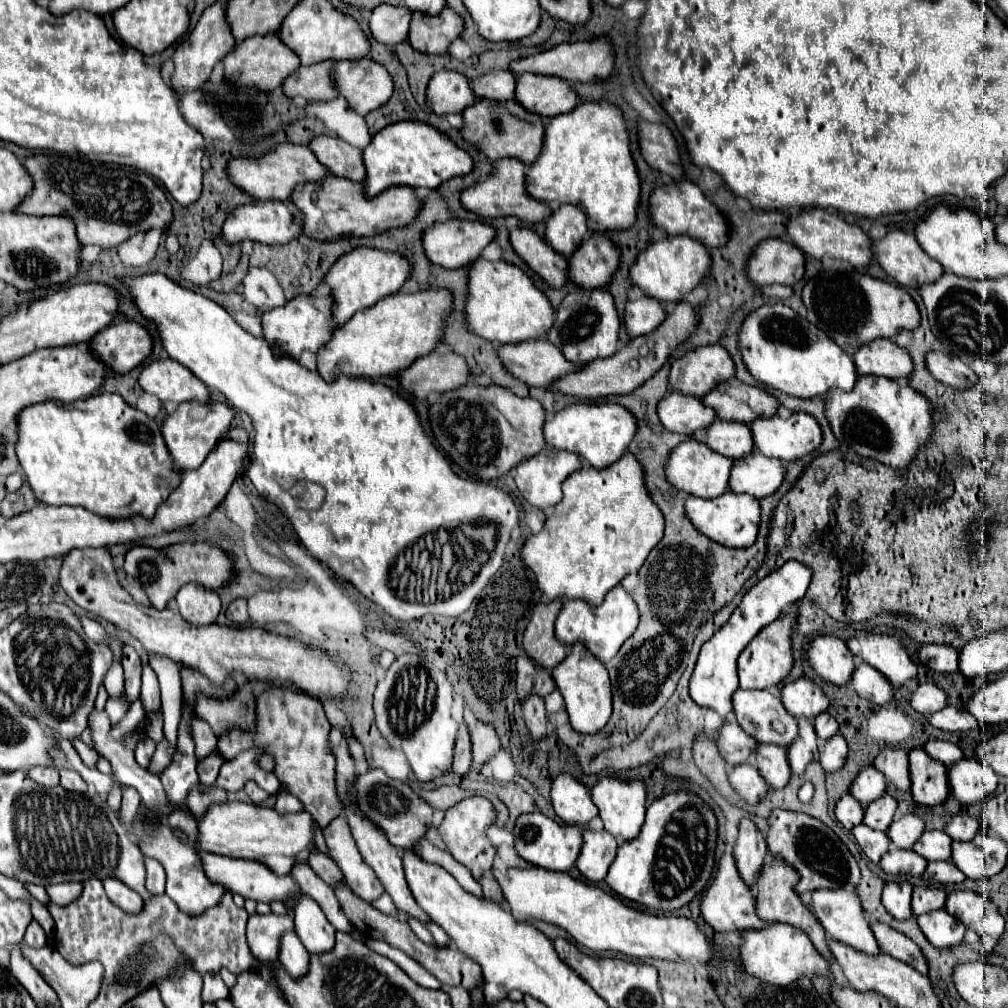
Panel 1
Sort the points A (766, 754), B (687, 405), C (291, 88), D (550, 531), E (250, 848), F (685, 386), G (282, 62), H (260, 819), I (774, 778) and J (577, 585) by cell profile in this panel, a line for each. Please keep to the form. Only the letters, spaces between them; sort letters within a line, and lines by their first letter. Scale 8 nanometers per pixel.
A I
B
C
D J
E H
F
G

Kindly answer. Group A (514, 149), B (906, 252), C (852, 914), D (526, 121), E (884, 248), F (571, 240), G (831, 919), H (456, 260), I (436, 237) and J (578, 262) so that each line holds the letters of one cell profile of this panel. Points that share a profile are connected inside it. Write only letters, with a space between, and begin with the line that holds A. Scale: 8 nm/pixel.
A D
B E
C G
F
H I
J

